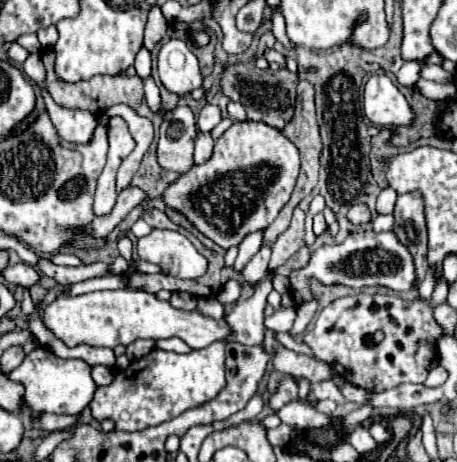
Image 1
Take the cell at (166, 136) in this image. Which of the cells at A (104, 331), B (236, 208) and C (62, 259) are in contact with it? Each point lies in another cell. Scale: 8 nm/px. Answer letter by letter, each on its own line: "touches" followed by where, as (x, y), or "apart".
A: apart
B: touches (186, 169)
C: apart

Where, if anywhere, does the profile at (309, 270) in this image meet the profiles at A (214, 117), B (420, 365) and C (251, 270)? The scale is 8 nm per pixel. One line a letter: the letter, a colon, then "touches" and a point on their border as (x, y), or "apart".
A: apart
B: touches (391, 292)
C: apart

